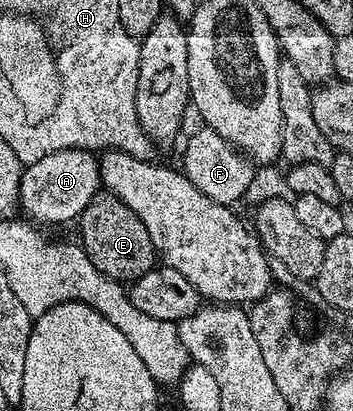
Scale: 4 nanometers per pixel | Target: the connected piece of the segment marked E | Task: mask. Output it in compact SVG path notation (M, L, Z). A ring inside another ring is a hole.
M102 189L88 201L88 205L77 220L76 227L82 230L80 246L86 250L92 265L100 269L109 279L133 281L144 277L156 266L156 256L152 237L148 237L148 229L144 229L144 221L124 205L120 197L111 195Z

